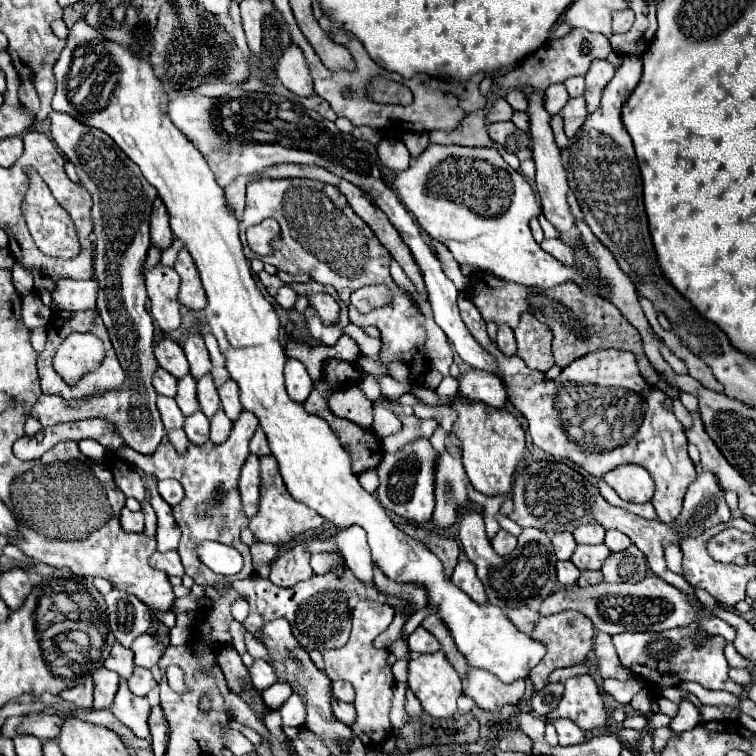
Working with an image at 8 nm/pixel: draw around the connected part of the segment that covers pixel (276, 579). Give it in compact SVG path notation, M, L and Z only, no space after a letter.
M297 543L295 549L281 552L271 563L269 581L277 587L293 587L299 581L313 577L309 557L311 557L311 553L303 543Z

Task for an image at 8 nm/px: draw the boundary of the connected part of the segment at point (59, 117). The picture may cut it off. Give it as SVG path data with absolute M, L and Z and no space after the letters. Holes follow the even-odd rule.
M51 111L51 135L63 155L73 163L83 187L93 197L93 223L95 223L95 277L99 283L97 311L109 331L113 349L121 357L125 369L125 383L117 391L93 397L91 401L67 401L55 395L41 395L31 407L31 413L39 415L43 427L63 421L79 421L103 417L115 425L125 445L139 453L153 453L163 439L163 423L155 405L157 393L151 385L151 377L157 369L153 355L153 319L145 309L147 291L143 279L143 261L149 249L149 215L157 197L155 189L143 181L139 167L115 145L115 141L93 127L81 125L77 119L65 113ZM83 135L83 145L81 145Z

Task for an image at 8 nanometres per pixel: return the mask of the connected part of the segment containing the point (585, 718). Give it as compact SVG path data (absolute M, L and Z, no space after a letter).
M577 675L565 681L563 699L545 717L545 723L553 723L555 719L571 719L587 733L597 733L607 727L607 709L591 675Z

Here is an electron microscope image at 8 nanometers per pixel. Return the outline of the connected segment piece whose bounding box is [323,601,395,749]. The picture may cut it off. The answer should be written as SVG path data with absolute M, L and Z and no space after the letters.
M361 601L355 611L353 611L353 633L347 641L345 647L341 649L331 649L323 653L325 659L325 673L335 679L345 679L353 685L355 689L355 711L357 717L351 725L351 731L369 747L379 747L377 743L383 743L389 737L389 709L391 709L391 699L393 699L393 673L391 667L387 665L387 655L389 651L381 651L373 647L373 639L387 629L387 625L393 621L393 609L385 603L371 603L371 601Z

